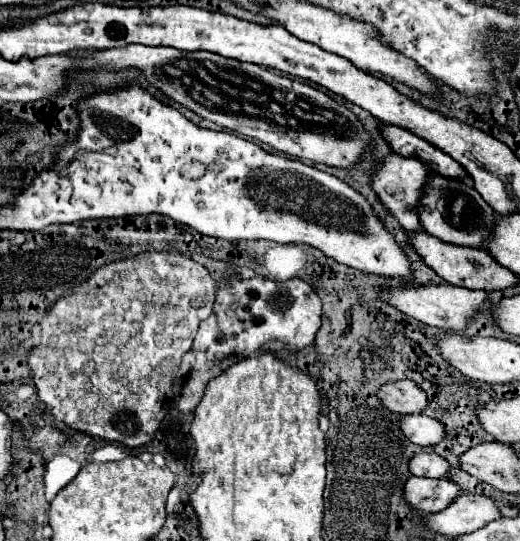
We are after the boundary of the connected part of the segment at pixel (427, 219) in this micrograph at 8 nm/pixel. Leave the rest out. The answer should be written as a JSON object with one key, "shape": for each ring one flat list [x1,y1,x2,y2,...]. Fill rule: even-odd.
{"shape":[[431,172,427,192,421,200,419,220,421,220,427,234,437,236,439,240,443,240,447,244,483,250,487,246,493,230,495,230,497,214,479,196,479,192,473,188,473,184,469,180,467,182,449,180,449,178,443,178,443,176]]}

